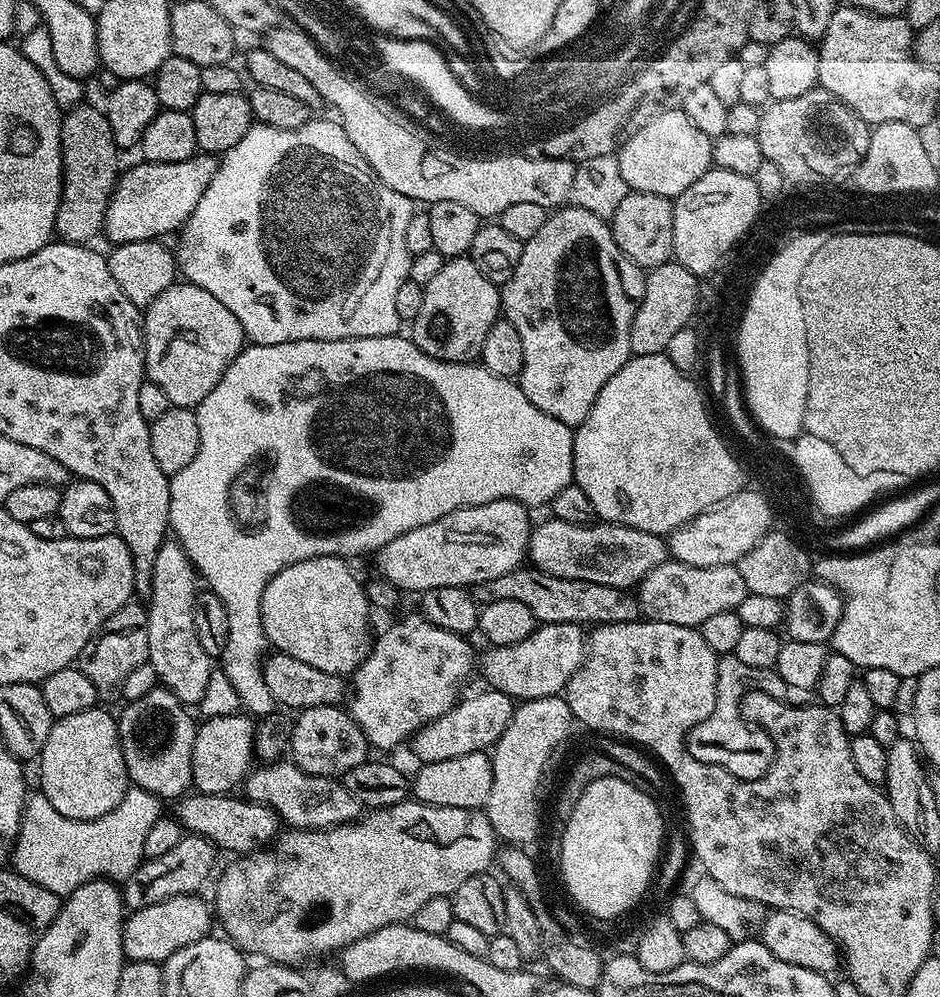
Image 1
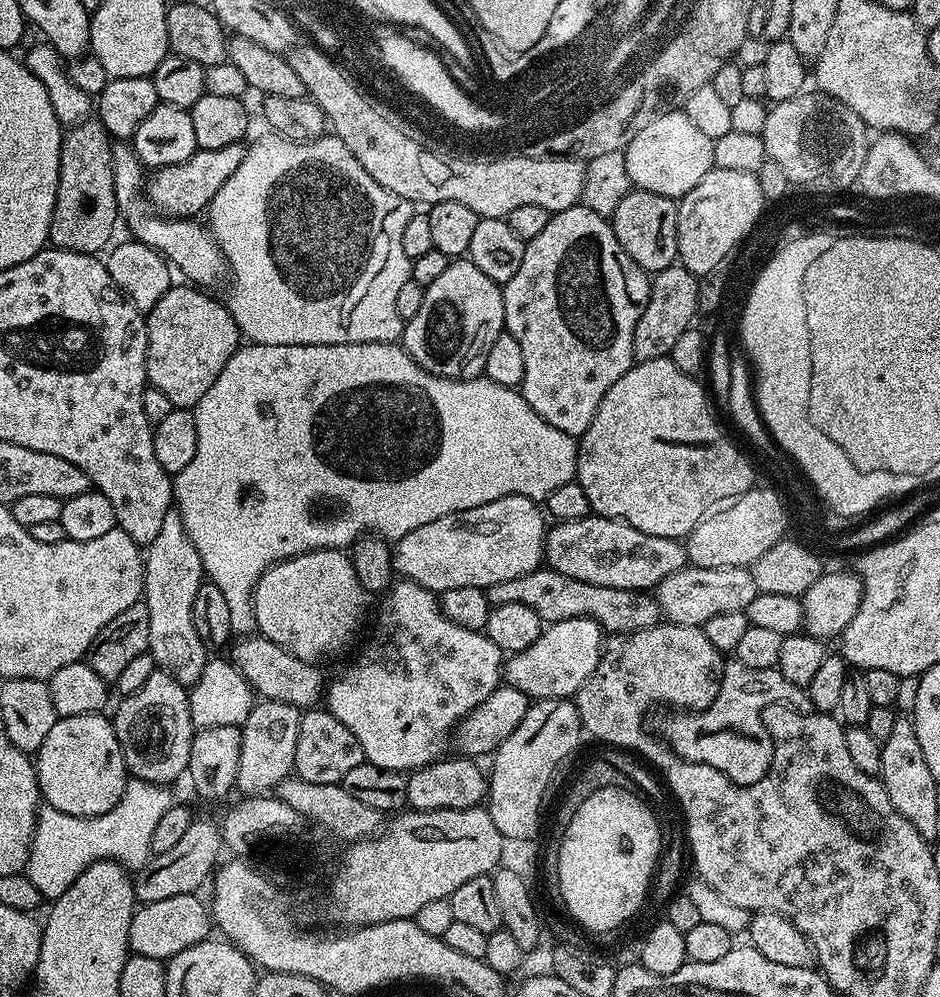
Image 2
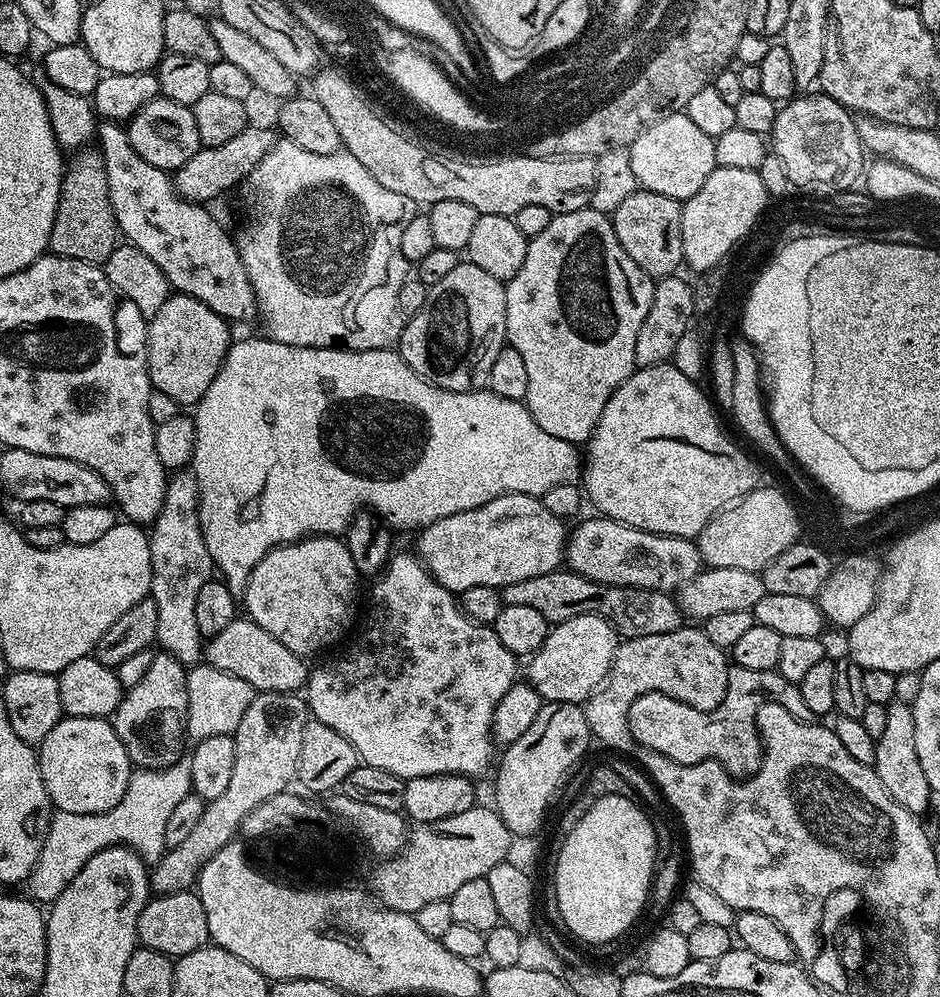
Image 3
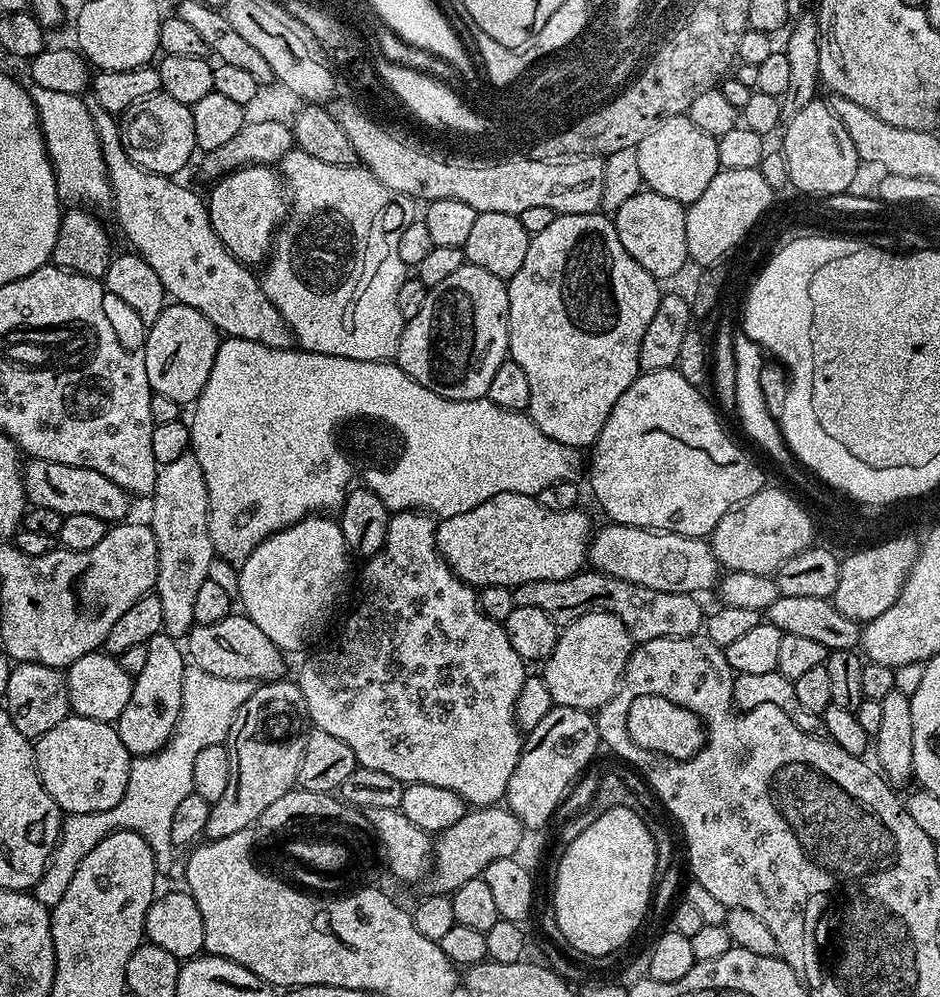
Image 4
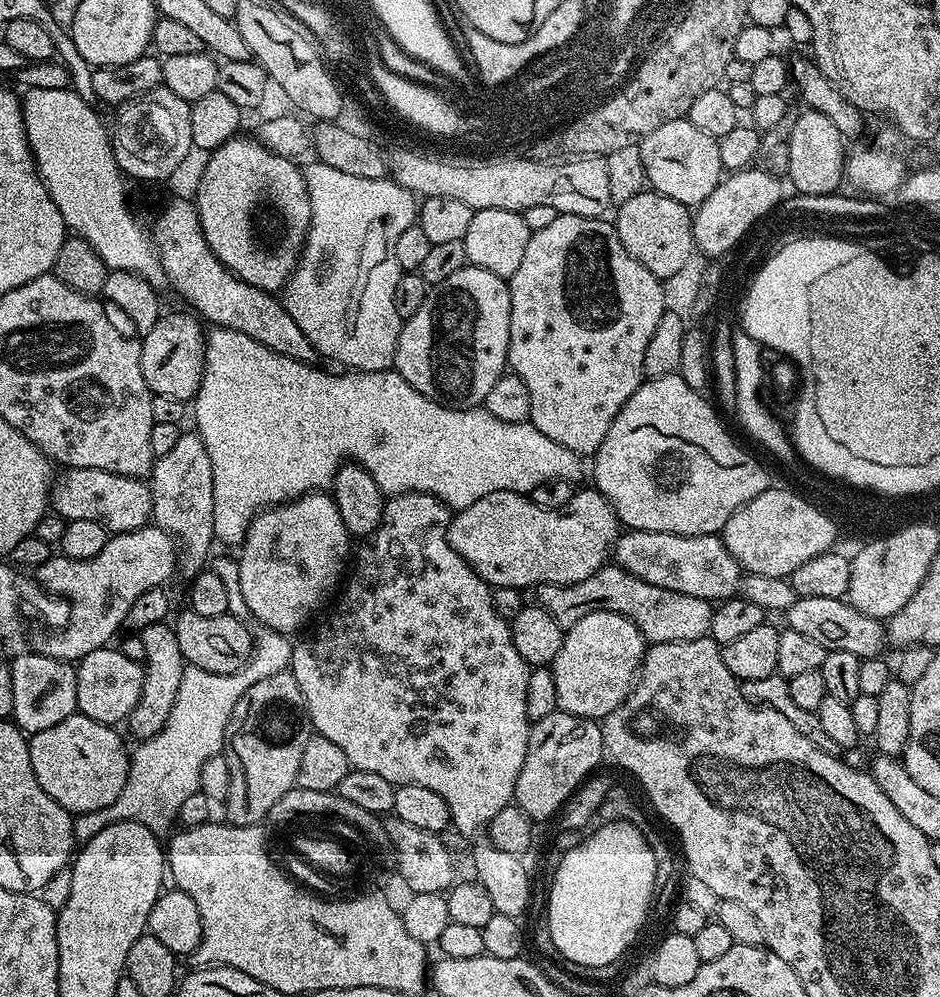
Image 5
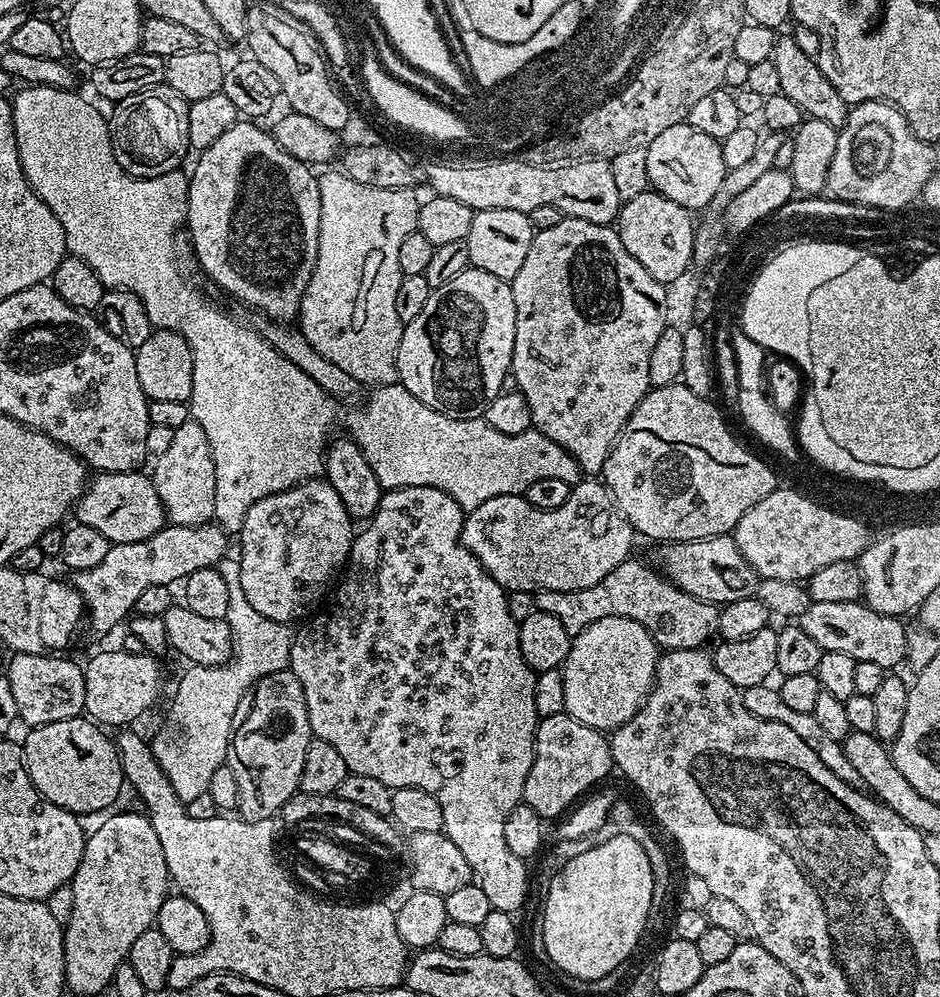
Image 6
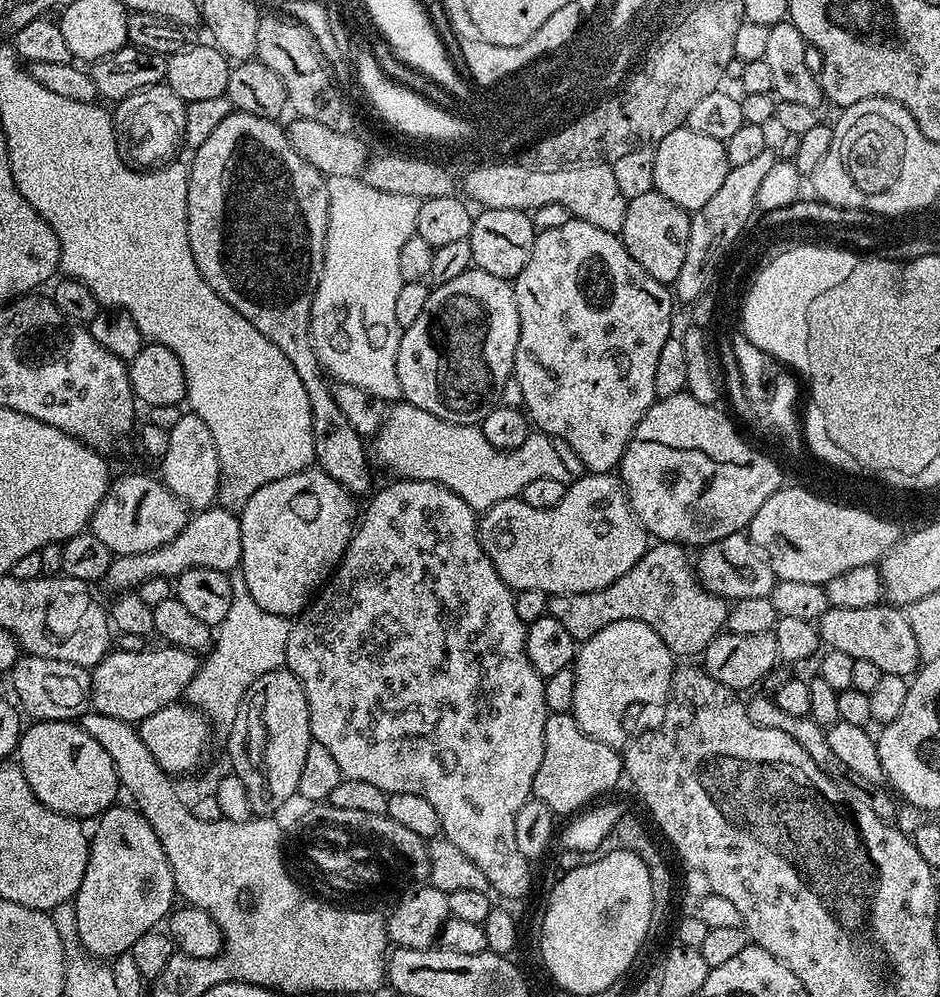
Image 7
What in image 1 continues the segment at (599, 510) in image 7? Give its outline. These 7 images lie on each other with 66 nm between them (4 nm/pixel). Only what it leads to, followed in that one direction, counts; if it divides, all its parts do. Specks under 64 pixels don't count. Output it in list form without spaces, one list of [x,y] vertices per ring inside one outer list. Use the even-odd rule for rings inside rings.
[[[495,500],[482,506],[459,508],[450,514],[442,514],[442,518],[434,522],[426,522],[426,526],[406,530],[406,534],[398,534],[394,542],[386,542],[386,546],[382,546],[374,556],[376,568],[380,571],[377,573],[404,594],[419,594],[426,590],[434,590],[438,586],[471,589],[482,582],[490,582],[490,578],[510,574],[525,563],[528,539],[532,537],[534,527],[533,521],[528,521],[528,516],[529,509],[516,500]]]

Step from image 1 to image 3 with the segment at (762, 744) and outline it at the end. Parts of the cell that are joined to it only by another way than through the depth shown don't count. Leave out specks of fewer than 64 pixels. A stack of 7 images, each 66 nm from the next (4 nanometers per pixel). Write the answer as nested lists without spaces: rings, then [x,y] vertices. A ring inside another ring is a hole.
[[[732,664],[726,672],[724,691],[711,710],[683,704],[661,692],[651,692],[634,698],[634,702],[628,707],[630,734],[643,748],[654,750],[679,764],[705,764],[708,760],[715,760],[725,766],[731,765],[731,760],[744,764],[748,756],[755,752],[757,755],[758,740],[755,735],[747,736],[736,728],[743,724],[755,725],[758,707],[756,692],[761,692],[771,703],[780,704],[790,710],[794,718],[811,724],[817,723],[818,717],[810,714],[799,684],[782,678],[775,670],[746,670],[746,666]],[[712,710],[713,712],[708,712]],[[732,724],[736,728],[732,728]]]

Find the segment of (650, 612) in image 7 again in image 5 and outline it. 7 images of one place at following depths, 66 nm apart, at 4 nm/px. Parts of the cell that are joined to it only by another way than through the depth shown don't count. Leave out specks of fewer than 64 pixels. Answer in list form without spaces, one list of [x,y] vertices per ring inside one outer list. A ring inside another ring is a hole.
[[[615,562],[605,564],[603,568],[590,574],[590,578],[582,578],[582,582],[538,584],[531,589],[530,600],[535,607],[546,610],[546,614],[550,614],[550,618],[554,618],[554,622],[558,622],[558,626],[565,630],[574,626],[574,622],[578,622],[578,618],[586,618],[586,614],[595,612],[622,614],[626,618],[630,618],[630,622],[634,622],[634,626],[638,626],[638,630],[644,635],[648,644],[690,642],[707,636],[713,609],[713,605],[702,598],[694,598],[690,594],[678,594],[674,590],[662,590],[662,586],[650,586],[650,582],[642,582],[642,578],[630,574],[625,568],[618,567]]]

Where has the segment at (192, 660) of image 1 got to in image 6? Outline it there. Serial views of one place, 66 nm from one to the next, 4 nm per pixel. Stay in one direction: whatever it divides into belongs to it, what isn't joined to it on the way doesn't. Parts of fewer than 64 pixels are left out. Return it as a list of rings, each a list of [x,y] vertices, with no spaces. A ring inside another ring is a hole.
[[[189,418],[173,430],[171,445],[163,451],[161,456],[155,457],[150,475],[154,482],[154,490],[158,490],[158,498],[164,507],[164,515],[168,524],[178,526],[194,526],[207,524],[214,517],[214,454],[210,454],[210,441],[206,439],[206,430],[198,426],[198,422]]]

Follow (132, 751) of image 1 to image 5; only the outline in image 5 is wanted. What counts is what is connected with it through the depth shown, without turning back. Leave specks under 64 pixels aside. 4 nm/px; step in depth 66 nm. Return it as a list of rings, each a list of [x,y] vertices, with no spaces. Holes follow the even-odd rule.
[[[171,623],[146,626],[138,634],[146,650],[143,663],[144,681],[142,682],[142,694],[134,710],[128,715],[126,727],[136,735],[136,738],[149,740],[162,730],[162,726],[166,726],[166,718],[170,718],[170,710],[174,710],[174,698],[178,694],[178,686],[182,686],[186,663]]]

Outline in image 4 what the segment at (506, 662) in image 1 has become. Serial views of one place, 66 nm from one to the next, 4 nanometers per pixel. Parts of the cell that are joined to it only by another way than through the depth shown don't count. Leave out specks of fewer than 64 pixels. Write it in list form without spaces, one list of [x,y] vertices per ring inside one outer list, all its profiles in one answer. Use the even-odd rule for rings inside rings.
[[[591,612],[567,625],[557,635],[556,645],[543,661],[542,678],[553,705],[598,710],[618,691],[624,668],[632,656],[634,641],[626,626],[609,612]]]

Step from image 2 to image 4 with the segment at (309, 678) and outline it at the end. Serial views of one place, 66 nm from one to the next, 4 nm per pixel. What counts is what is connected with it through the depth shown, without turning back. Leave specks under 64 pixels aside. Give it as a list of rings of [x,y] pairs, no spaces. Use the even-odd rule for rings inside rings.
[[[231,613],[214,623],[195,623],[185,639],[186,654],[193,667],[202,669],[218,678],[232,681],[255,680],[267,682],[285,677],[286,660],[283,652],[274,646],[248,616]]]

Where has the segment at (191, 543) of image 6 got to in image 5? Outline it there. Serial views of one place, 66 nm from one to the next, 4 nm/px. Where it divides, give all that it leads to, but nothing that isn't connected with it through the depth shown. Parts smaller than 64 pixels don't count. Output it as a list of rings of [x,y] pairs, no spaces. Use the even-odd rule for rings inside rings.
[[[145,526],[133,532],[118,532],[109,535],[106,546],[102,546],[99,554],[94,554],[94,558],[82,558],[81,560],[71,560],[62,554],[53,556],[35,569],[34,576],[41,584],[45,593],[51,594],[59,599],[65,600],[68,604],[68,623],[59,630],[49,631],[49,636],[44,636],[38,645],[41,656],[49,656],[55,660],[66,660],[69,662],[79,662],[83,656],[90,654],[94,650],[105,647],[108,640],[116,631],[124,628],[126,614],[130,614],[130,606],[138,602],[141,594],[146,594],[146,590],[164,588],[167,580],[171,578],[172,571],[175,573],[178,568],[178,545],[162,528],[155,526]]]

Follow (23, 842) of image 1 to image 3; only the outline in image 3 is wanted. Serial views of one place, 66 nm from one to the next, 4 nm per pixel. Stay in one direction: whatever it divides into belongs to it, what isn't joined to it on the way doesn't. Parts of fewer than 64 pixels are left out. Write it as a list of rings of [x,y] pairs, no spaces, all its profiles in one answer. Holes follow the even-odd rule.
[[[177,762],[169,768],[142,768],[133,771],[130,782],[126,786],[126,794],[122,794],[122,802],[114,806],[114,810],[106,810],[98,814],[70,814],[57,811],[50,823],[48,833],[42,846],[42,854],[34,866],[31,876],[26,881],[31,899],[41,905],[51,905],[52,901],[70,886],[74,874],[98,854],[98,850],[113,848],[122,844],[139,852],[149,865],[154,865],[164,857],[166,851],[166,821],[170,813],[182,798],[192,792],[192,775],[190,763]]]

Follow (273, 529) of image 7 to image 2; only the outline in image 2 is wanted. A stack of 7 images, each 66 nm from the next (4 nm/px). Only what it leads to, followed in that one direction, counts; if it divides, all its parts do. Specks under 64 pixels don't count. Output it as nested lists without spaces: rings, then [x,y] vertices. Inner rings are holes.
[[[320,548],[317,552],[307,552],[272,565],[260,575],[256,589],[252,591],[259,635],[309,662],[320,662],[327,652],[332,656],[338,655],[355,638],[360,619],[364,616],[364,599],[366,593],[358,582],[351,555],[334,548]]]

